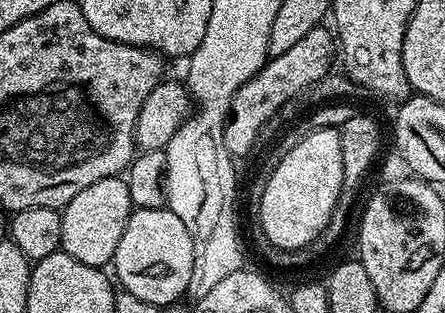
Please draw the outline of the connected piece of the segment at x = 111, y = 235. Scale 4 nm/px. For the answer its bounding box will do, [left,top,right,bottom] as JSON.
[61,175,134,268]

